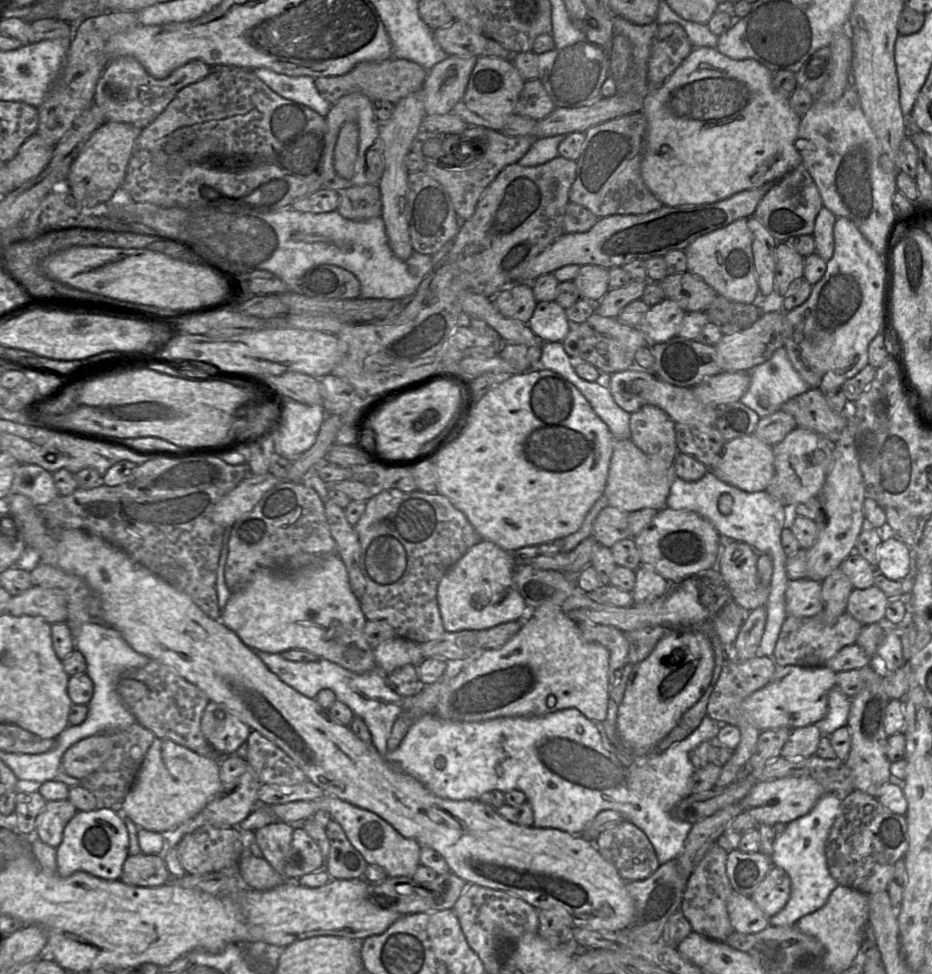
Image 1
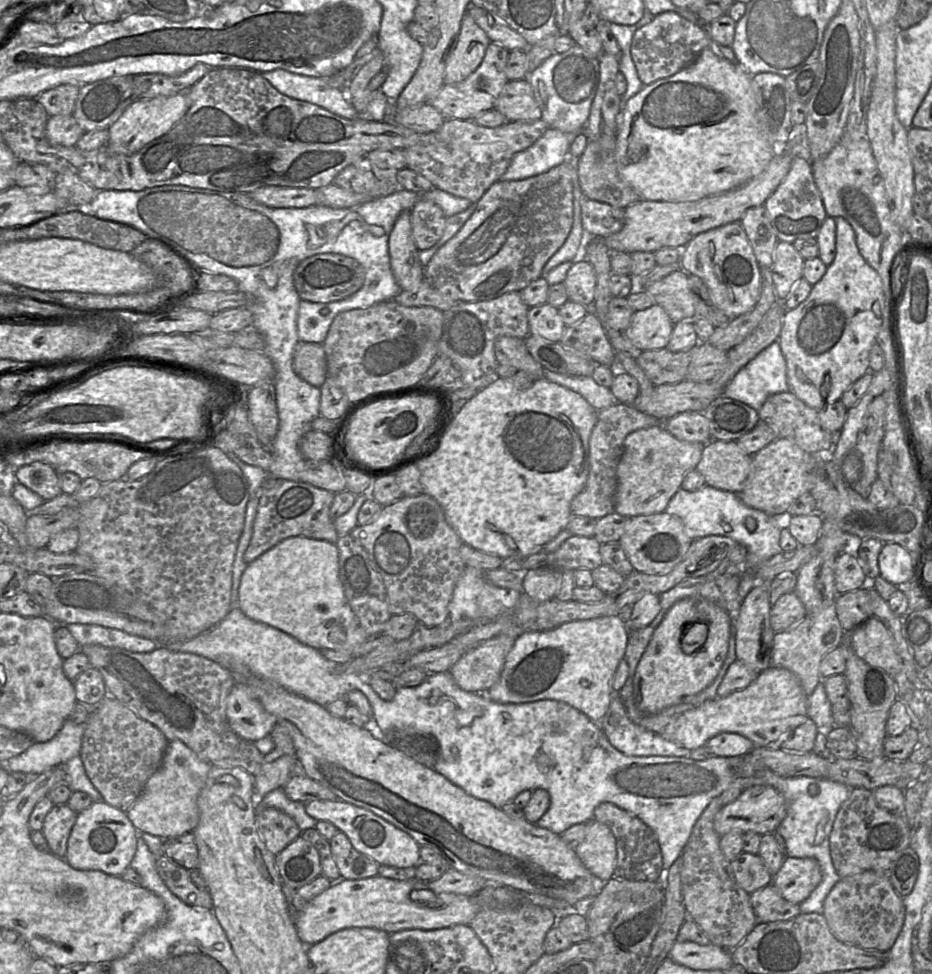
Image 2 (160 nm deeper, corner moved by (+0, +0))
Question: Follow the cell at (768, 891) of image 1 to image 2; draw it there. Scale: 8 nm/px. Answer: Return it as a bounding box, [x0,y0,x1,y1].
[771,857,822,904]

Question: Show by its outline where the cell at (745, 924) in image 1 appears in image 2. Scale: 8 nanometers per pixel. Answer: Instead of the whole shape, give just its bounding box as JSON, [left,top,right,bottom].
[750,884,801,923]

